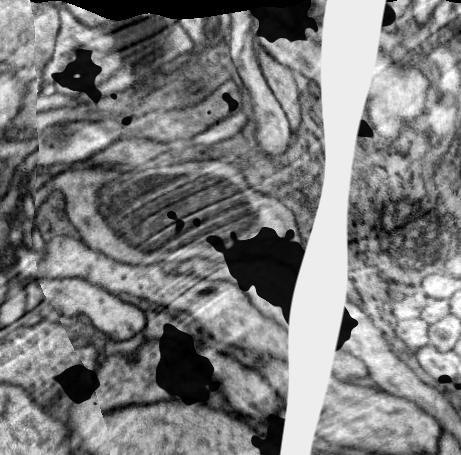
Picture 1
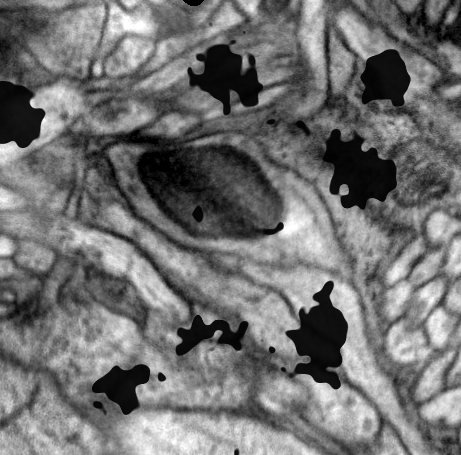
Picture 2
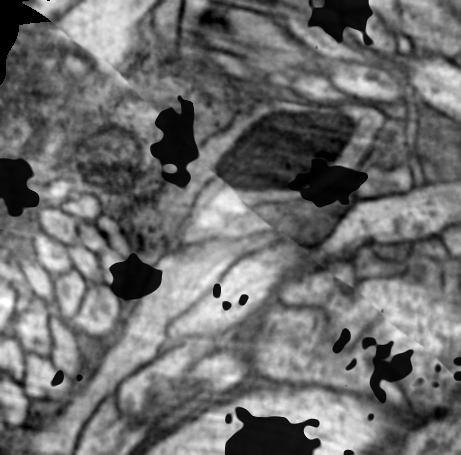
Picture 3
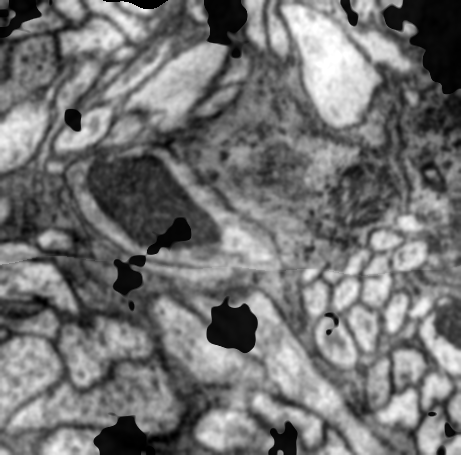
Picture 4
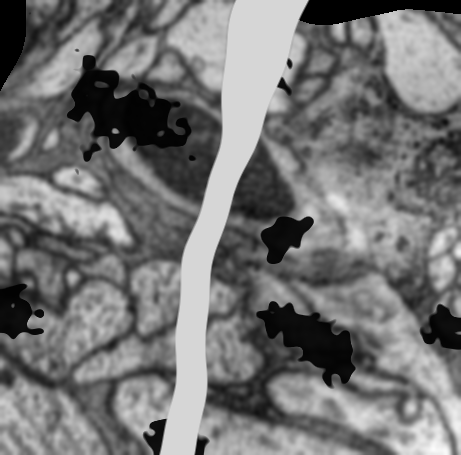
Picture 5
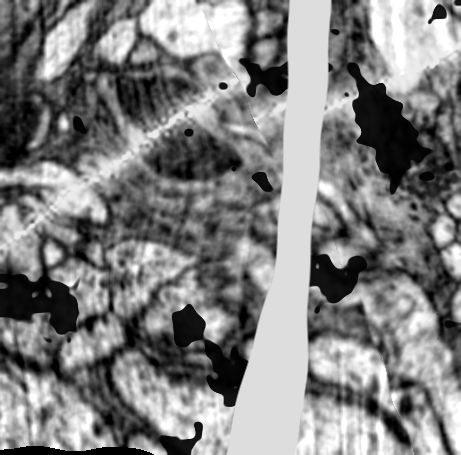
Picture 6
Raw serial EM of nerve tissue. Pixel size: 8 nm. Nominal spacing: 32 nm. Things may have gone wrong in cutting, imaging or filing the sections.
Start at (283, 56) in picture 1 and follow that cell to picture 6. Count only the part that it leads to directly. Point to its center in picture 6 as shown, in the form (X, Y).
(417, 38)

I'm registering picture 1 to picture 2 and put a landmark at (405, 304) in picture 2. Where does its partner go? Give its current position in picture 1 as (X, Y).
(428, 333)

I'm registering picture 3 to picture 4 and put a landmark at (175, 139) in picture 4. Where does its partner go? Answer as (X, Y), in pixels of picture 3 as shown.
(251, 98)

